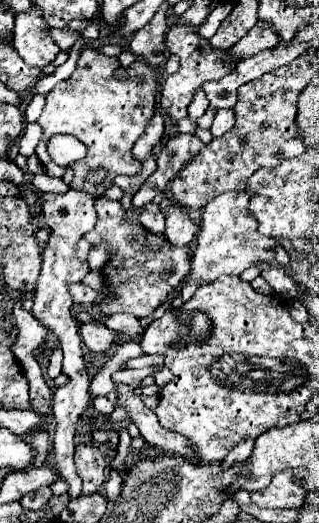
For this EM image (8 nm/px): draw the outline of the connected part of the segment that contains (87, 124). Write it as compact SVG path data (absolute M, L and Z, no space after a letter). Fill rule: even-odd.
M82 47L76 71L66 81L60 81L46 95L46 105L42 109L42 115L38 117L38 125L42 127L42 139L38 143L38 159L46 167L46 175L56 179L62 179L64 175L64 167L56 165L52 157L44 157L46 143L50 141L50 137L60 133L74 135L78 141L86 145L88 155L70 165L70 169L74 171L74 179L70 187L78 191L86 191L92 197L104 195L104 191L114 183L116 175L136 175L140 171L142 163L134 159L132 147L136 139L146 131L146 123L154 115L154 107L156 107L156 89L158 89L156 71L144 61L134 61L130 67L126 67L126 77L116 79L114 73L120 67L122 65L116 57L106 57L104 53ZM138 75L146 79L142 85L136 83ZM100 167L106 169L108 175L98 187L94 187L86 181L86 173Z

